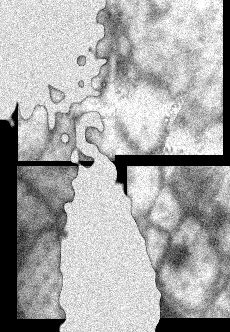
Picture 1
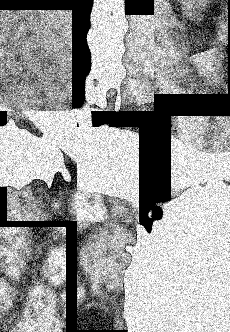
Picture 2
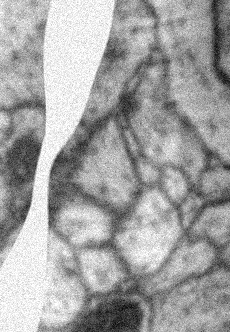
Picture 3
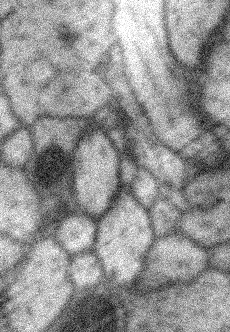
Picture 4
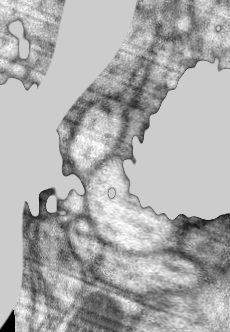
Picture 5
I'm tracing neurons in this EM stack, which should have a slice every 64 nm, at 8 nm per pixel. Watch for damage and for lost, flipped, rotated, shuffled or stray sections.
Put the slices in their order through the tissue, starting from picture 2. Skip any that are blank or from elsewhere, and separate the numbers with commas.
2, 4, 3, 1, 5

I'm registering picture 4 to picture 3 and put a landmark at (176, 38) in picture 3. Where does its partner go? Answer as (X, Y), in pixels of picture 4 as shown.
(131, 22)

